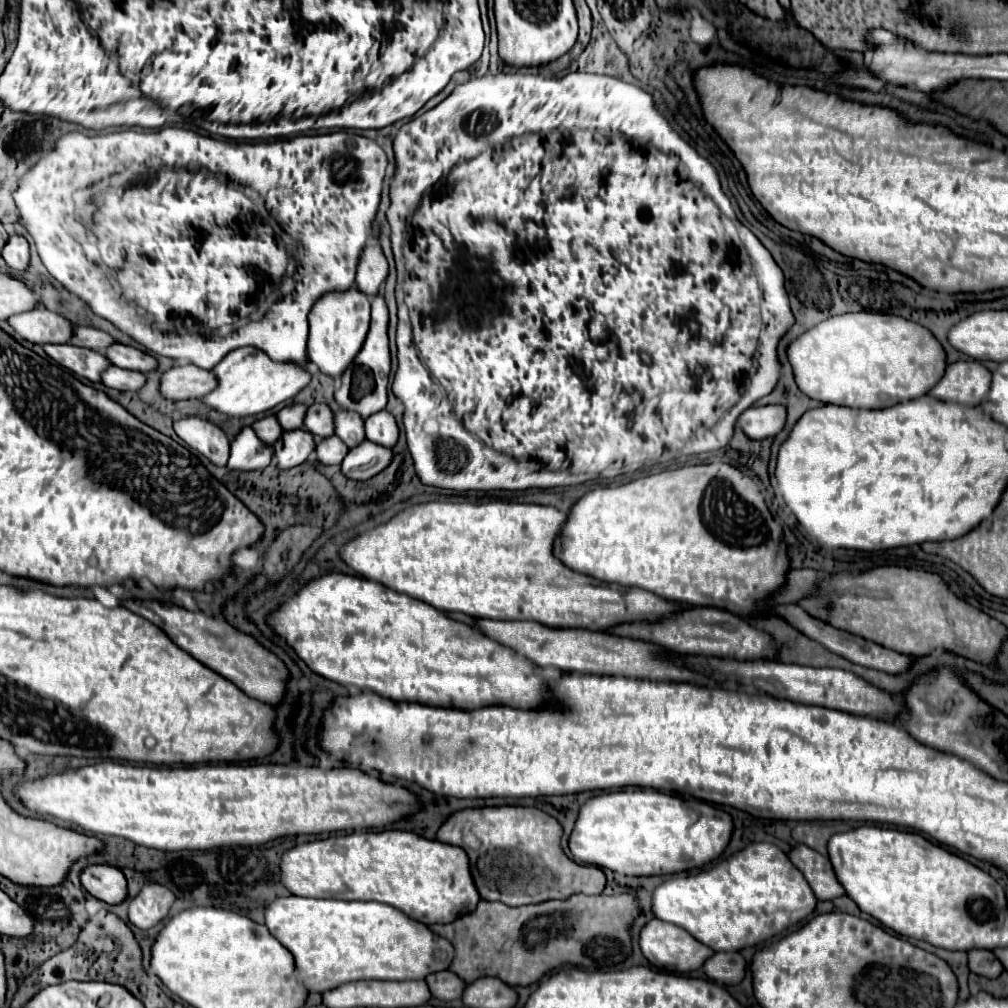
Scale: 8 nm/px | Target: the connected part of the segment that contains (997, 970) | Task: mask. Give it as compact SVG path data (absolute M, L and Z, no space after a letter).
M970 950L968 952L968 966L974 974L986 978L998 978L1004 970L1002 962L990 950Z

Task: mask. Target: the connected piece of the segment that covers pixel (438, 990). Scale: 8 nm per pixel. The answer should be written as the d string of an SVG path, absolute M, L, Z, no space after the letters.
M450 970L430 974L426 978L426 982L428 982L434 998L444 1000L444 1002L450 1002L450 1000L460 998L462 996L462 990L466 988L466 982L458 974L450 972Z

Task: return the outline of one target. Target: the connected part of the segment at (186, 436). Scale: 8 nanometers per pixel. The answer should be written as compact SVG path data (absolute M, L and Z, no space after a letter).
M188 416L174 422L176 434L194 450L204 454L216 466L226 466L230 458L230 440L222 428L210 420Z

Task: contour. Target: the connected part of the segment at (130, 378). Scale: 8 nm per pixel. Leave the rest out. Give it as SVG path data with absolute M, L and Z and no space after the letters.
M110 366L110 368L102 374L102 382L104 382L104 386L108 386L108 388L138 392L138 390L146 384L146 374L134 372L134 370L124 370L124 368L118 368L118 366Z

